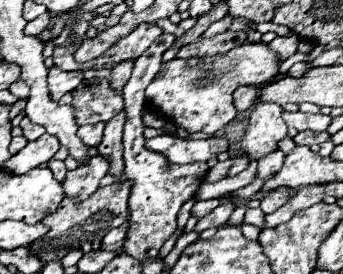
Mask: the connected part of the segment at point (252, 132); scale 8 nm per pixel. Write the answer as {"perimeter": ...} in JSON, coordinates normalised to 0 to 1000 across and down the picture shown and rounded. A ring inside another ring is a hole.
{"perimeter":[[[743,376],[726,427],[726,464],[708,500],[708,551],[732,580],[761,580],[808,544],[808,515],[837,493],[837,456],[825,442],[825,398],[802,376]]]}

